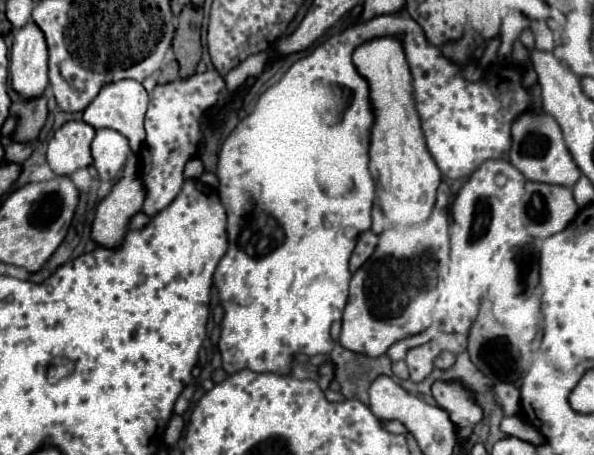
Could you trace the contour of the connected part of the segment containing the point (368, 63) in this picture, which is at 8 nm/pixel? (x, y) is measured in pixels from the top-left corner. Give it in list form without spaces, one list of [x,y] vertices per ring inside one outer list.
[[[375,37],[353,51],[353,65],[369,83],[375,115],[369,143],[369,171],[375,181],[377,201],[393,225],[423,223],[435,205],[441,171],[427,151],[413,97],[413,77],[399,37]]]

